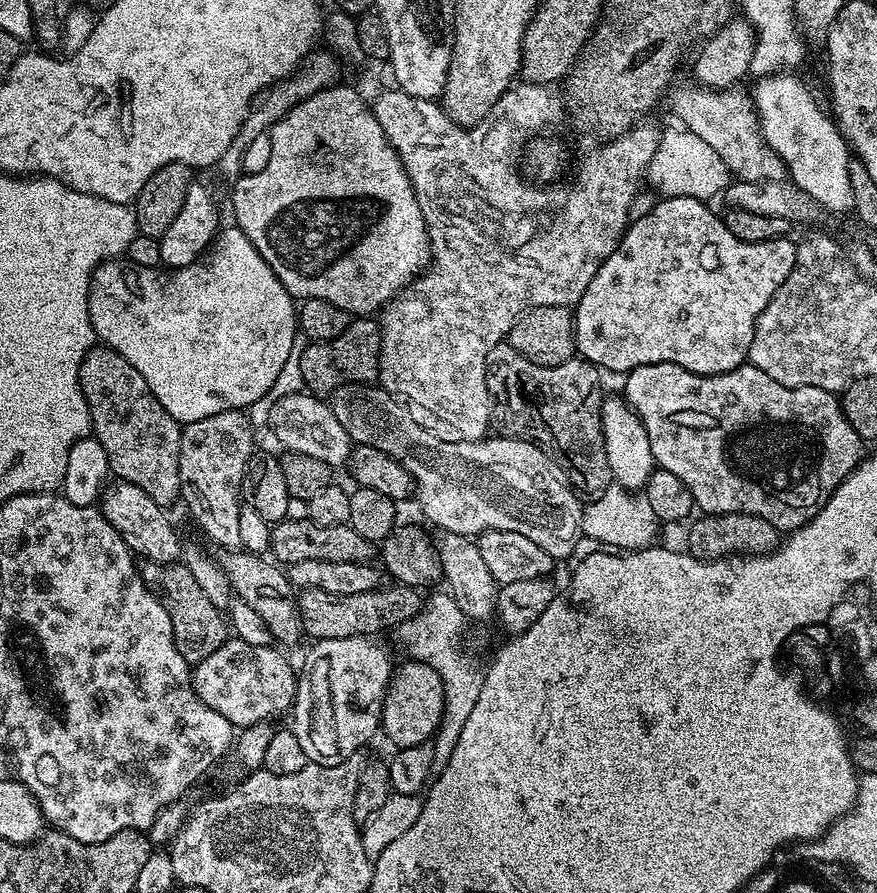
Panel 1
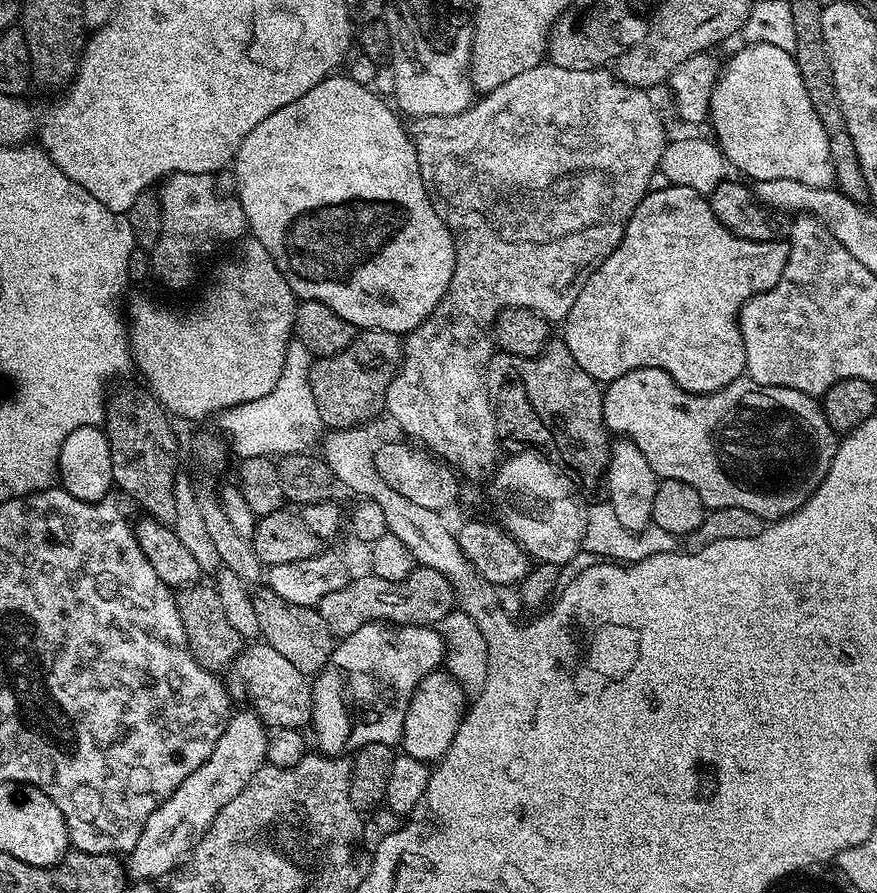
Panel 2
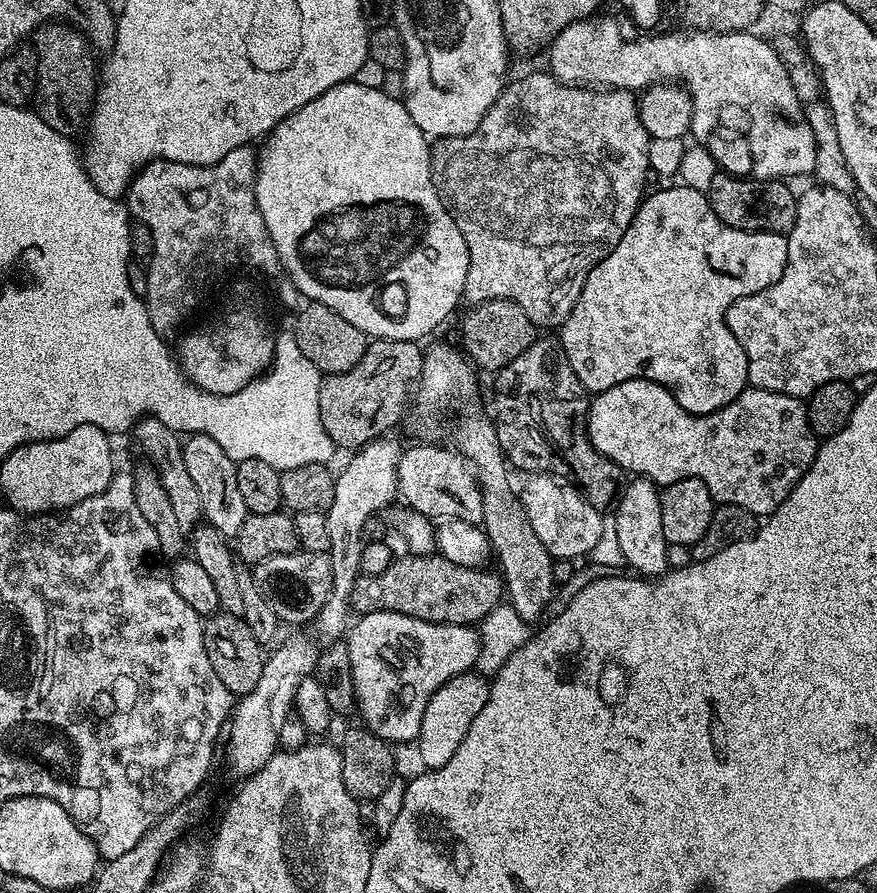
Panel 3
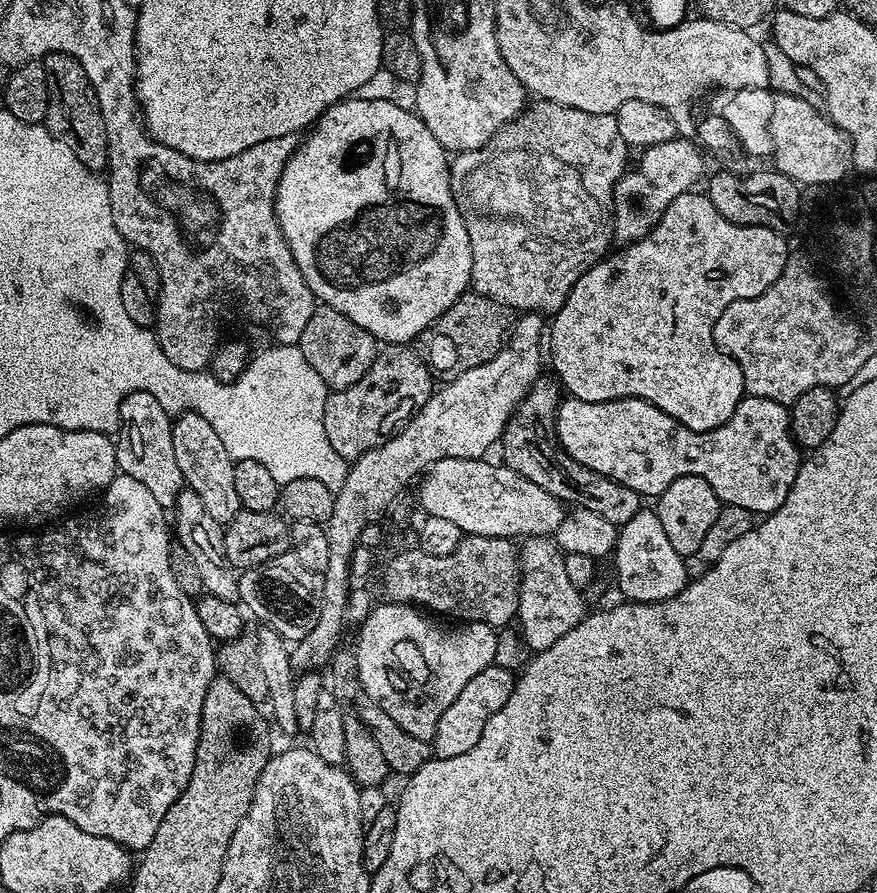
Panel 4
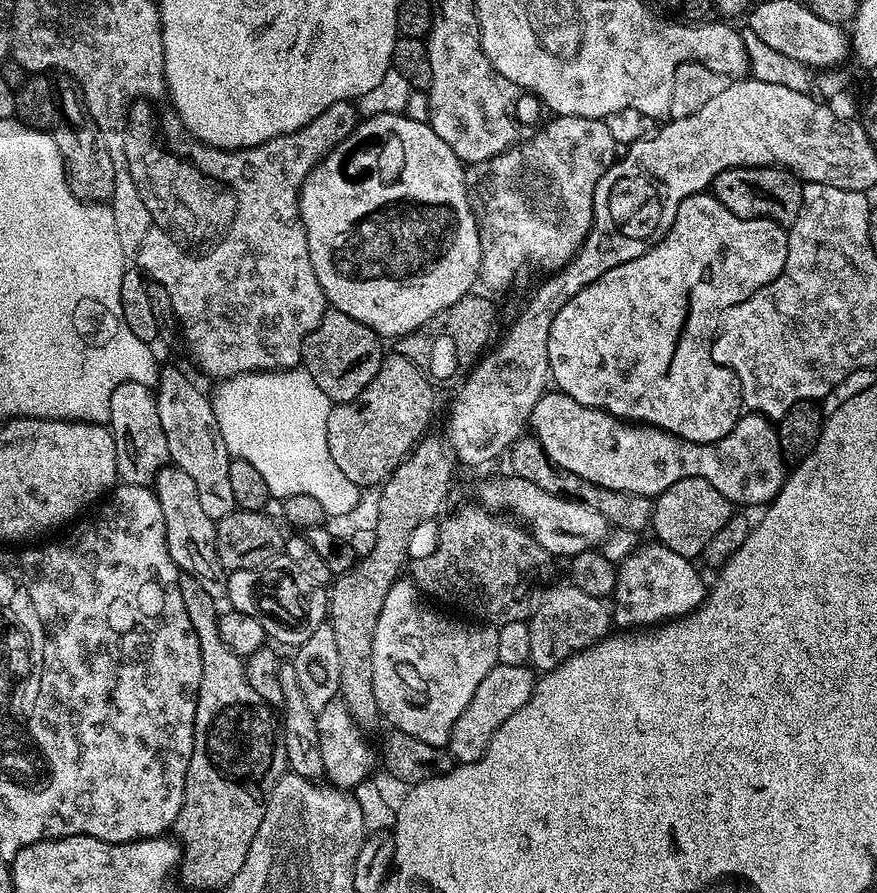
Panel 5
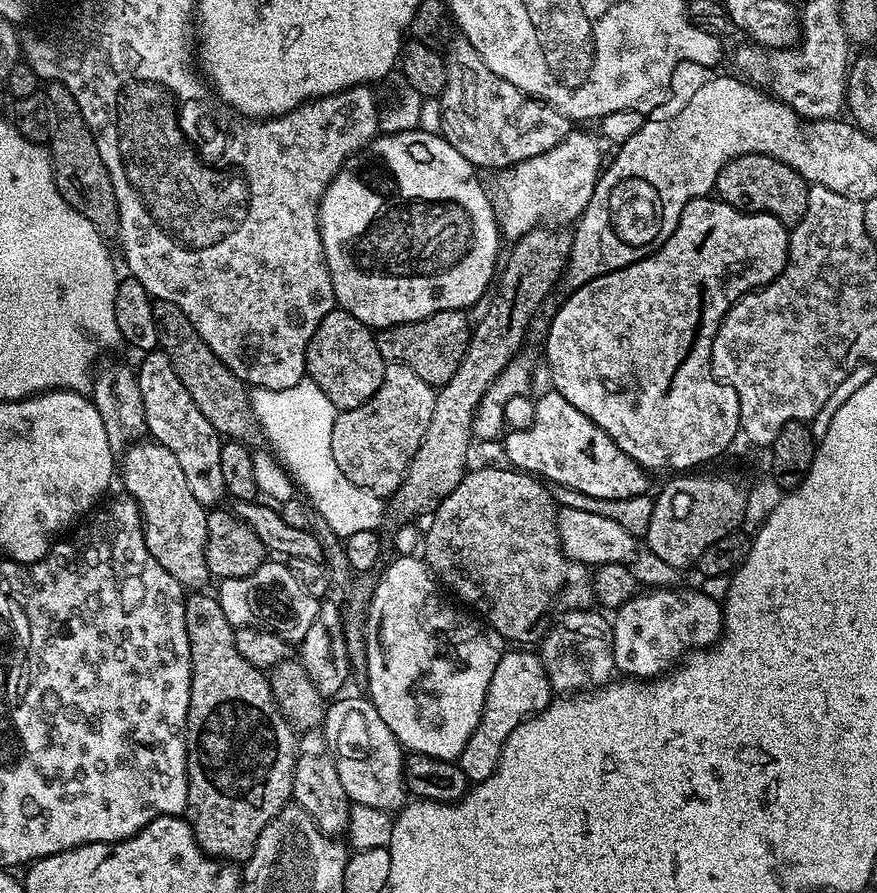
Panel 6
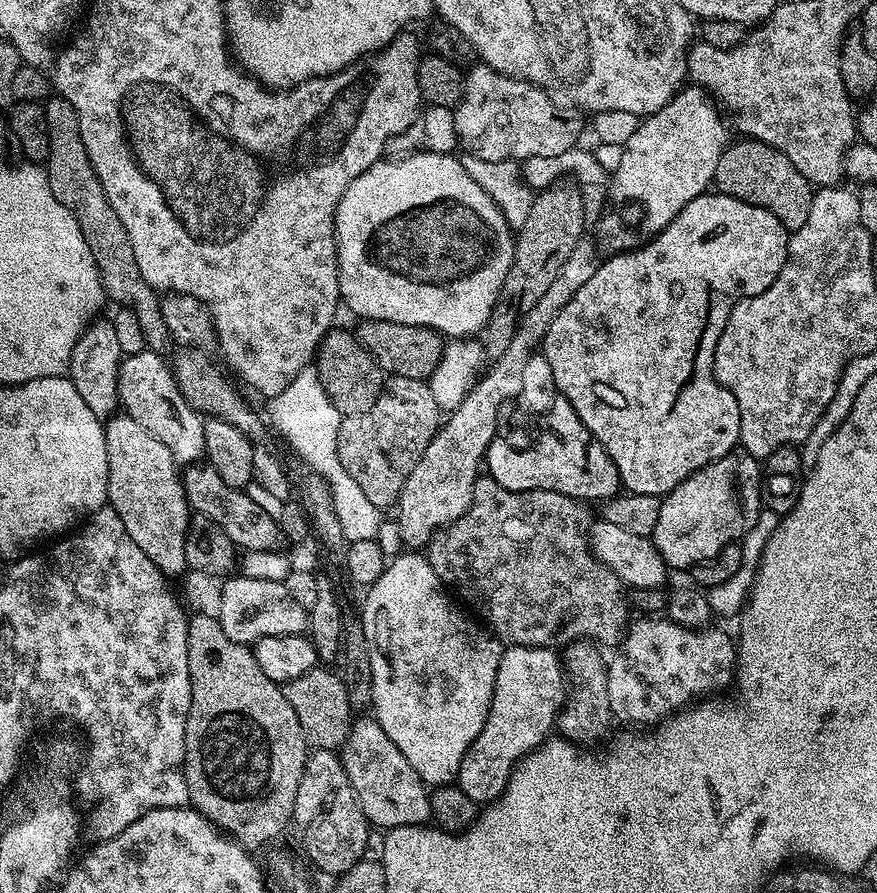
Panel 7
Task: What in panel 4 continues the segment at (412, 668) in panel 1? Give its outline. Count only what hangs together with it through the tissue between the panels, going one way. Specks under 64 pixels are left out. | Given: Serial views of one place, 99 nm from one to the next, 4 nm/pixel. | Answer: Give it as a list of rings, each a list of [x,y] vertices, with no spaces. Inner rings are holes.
[[[495,662],[486,670],[474,674],[474,678],[466,682],[462,694],[458,694],[458,698],[450,702],[446,714],[438,718],[438,730],[430,741],[435,759],[458,758],[466,754],[466,750],[471,750],[478,743],[478,738],[482,738],[482,730],[486,728],[486,722],[490,722],[490,718],[498,714],[502,706],[506,706],[515,685],[516,676],[513,669],[499,668]]]

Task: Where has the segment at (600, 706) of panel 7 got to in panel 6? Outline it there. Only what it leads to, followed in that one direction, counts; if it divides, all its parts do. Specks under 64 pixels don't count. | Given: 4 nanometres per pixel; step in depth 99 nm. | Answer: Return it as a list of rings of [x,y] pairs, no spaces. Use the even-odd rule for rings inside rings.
[[[592,611],[563,613],[549,628],[544,639],[539,641],[538,655],[544,662],[553,693],[579,694],[585,690],[599,688],[613,679],[616,663],[612,626],[609,617],[599,616],[604,614]]]

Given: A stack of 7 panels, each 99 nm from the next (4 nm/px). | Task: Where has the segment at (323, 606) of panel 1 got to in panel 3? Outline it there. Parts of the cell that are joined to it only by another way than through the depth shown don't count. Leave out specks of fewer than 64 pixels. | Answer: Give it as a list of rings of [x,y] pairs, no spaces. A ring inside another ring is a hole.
[[[404,554],[401,560],[400,557],[393,559],[392,565],[382,570],[382,574],[361,574],[354,582],[351,607],[355,611],[357,608],[357,613],[360,614],[397,612],[415,620],[435,624],[474,626],[484,620],[486,614],[490,614],[490,610],[502,603],[502,597],[506,592],[501,577],[495,571],[488,571],[487,567],[458,566],[439,554]]]

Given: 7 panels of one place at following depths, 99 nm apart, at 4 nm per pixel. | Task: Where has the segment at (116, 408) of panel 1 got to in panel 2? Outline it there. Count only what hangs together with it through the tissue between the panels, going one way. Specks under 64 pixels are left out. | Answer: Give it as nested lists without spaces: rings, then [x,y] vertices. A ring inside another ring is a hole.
[[[124,388],[106,404],[106,431],[110,442],[112,479],[115,487],[121,488],[130,499],[137,500],[148,511],[145,513],[151,519],[172,526],[176,522],[176,432],[172,429],[173,421],[164,405],[141,388]]]

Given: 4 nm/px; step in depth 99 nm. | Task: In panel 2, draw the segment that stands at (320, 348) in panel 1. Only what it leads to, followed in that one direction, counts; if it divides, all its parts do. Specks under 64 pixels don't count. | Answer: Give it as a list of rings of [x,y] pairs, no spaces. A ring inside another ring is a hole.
[[[364,330],[352,339],[350,346],[333,356],[312,361],[310,388],[318,406],[321,425],[329,429],[367,425],[367,420],[385,411],[384,399],[390,382],[402,363],[402,340],[395,332]]]

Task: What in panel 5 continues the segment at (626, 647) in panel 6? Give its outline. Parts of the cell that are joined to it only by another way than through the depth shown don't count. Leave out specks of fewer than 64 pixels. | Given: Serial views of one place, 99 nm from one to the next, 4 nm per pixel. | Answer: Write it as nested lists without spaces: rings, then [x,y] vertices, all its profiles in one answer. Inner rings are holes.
[[[651,542],[652,544],[644,544],[641,546],[640,549],[637,550],[637,552],[632,552],[629,554],[628,557],[625,558],[624,561],[619,561],[618,564],[618,571],[616,574],[616,591],[614,593],[614,601],[616,600],[617,608],[615,612],[614,608],[614,620],[616,623],[616,620],[618,623],[621,624],[621,629],[628,630],[631,628],[628,628],[631,626],[631,624],[644,624],[640,626],[659,626],[667,621],[675,620],[681,616],[688,615],[689,612],[695,612],[697,608],[700,607],[701,604],[704,603],[706,599],[706,587],[704,586],[703,582],[700,580],[700,574],[697,568],[697,565],[695,564],[689,557],[682,556],[680,554],[674,554],[671,550],[668,549],[668,547],[665,546],[665,544],[659,543],[659,542]]]

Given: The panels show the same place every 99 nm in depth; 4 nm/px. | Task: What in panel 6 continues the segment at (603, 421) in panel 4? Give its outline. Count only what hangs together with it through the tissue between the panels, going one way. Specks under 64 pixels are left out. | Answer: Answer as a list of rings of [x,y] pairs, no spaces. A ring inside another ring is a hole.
[[[551,390],[536,401],[532,425],[521,432],[509,431],[503,437],[504,456],[508,459],[505,461],[511,467],[552,484],[573,488],[590,498],[634,498],[649,491],[650,476],[646,469],[634,462],[630,454],[618,450],[610,434],[590,422],[590,418],[586,418],[582,410],[570,406],[570,402],[562,398],[562,394]]]

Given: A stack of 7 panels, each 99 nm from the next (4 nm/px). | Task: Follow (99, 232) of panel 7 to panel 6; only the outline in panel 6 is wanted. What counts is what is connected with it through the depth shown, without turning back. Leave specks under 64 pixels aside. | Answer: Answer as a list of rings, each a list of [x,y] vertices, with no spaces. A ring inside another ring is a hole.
[[[49,83],[46,95],[56,115],[56,132],[50,141],[52,167],[56,174],[56,189],[62,198],[82,218],[90,218],[94,226],[105,238],[115,237],[120,230],[120,211],[114,198],[114,186],[106,166],[102,162],[102,154],[98,154],[98,146],[94,142],[94,134],[86,126],[80,113],[78,102],[74,102],[72,92],[66,90],[64,84]]]

